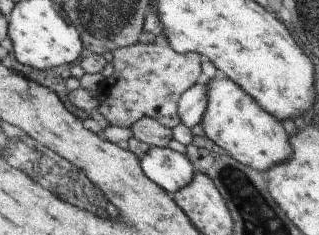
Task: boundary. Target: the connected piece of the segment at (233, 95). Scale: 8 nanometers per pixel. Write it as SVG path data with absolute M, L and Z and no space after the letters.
M223 79L208 81L208 106L202 123L206 136L219 148L229 152L239 163L258 172L268 171L273 166L292 158L292 147L284 125L267 113L234 81Z

